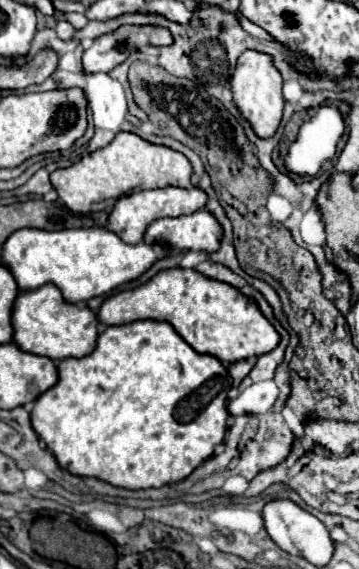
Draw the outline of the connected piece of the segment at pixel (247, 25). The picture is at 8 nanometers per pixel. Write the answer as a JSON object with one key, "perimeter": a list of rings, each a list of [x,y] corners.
{"perimeter":[[[240,17],[240,23],[242,23],[242,27],[248,31],[248,33],[252,33],[254,37],[258,37],[258,39],[264,39],[264,41],[274,41],[276,43],[276,39],[272,39],[272,35],[268,35],[262,27],[258,27],[258,25],[254,25],[252,21],[248,21],[246,17]]]}

